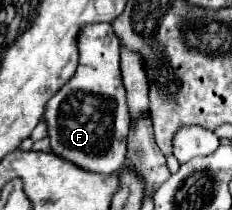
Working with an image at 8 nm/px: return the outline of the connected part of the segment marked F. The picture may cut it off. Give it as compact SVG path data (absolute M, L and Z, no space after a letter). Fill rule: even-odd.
M89 24L81 30L77 46L77 72L45 106L43 118L49 126L51 150L81 168L111 174L121 170L125 162L125 140L131 122L121 82L119 38L113 34L111 24Z

